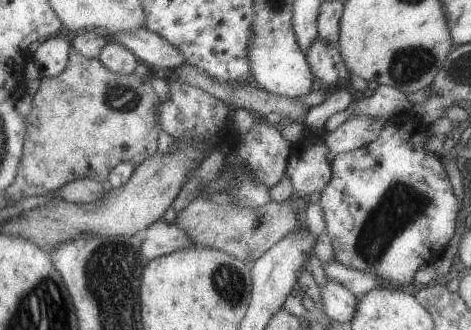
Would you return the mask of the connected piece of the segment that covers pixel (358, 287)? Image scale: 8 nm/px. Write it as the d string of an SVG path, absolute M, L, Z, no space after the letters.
M336 261L322 262L322 267L324 267L328 279L342 283L346 289L350 289L354 293L355 297L362 297L368 291L386 285L386 281L374 273L346 267L346 265Z

